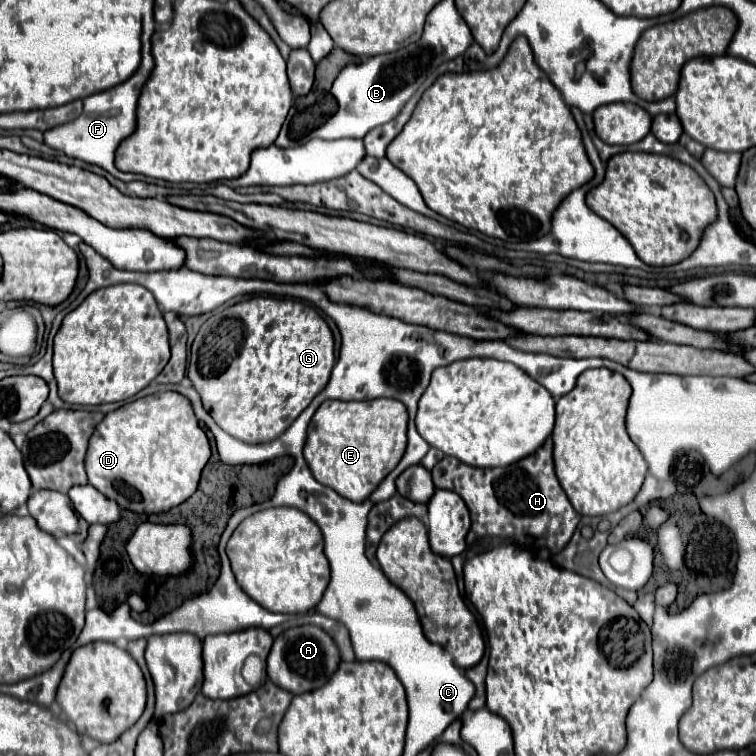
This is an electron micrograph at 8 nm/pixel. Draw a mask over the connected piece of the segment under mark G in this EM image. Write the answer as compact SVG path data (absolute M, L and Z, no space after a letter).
M251 298L225 308L221 314L221 318L211 316L195 336L187 376L199 392L203 408L227 434L247 444L271 442L291 426L315 394L329 382L329 374L335 364L333 334L317 312L299 302Z

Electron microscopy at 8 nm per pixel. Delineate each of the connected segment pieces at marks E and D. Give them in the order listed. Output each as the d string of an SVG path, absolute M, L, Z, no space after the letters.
M393 398L343 402L327 400L307 428L303 456L315 480L351 502L363 502L397 466L407 446L407 408Z
M157 392L109 412L89 438L85 470L89 484L137 514L167 512L197 490L203 466L211 456L191 402L177 392Z

